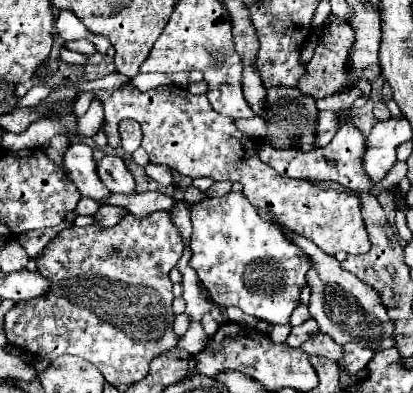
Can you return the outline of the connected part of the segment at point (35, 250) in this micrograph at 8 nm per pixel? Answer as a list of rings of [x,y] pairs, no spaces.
[[[61,222],[58,226],[52,228],[45,228],[41,230],[33,230],[28,233],[22,233],[16,236],[16,241],[26,250],[31,258],[38,257],[44,249],[44,244],[48,244],[50,240],[65,228],[69,228],[73,223]]]

